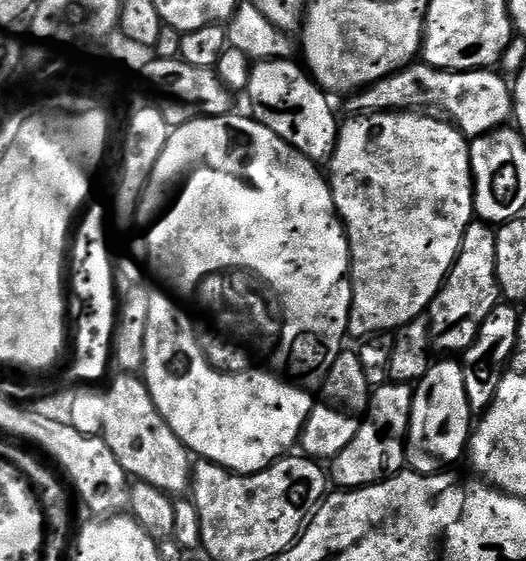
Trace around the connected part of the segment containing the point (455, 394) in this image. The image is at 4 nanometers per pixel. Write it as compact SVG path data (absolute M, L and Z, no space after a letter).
M456 360L433 361L428 371L415 383L412 411L408 425L406 462L417 474L431 476L441 473L451 462L465 457L468 439L474 429L474 411L466 400L464 367Z

